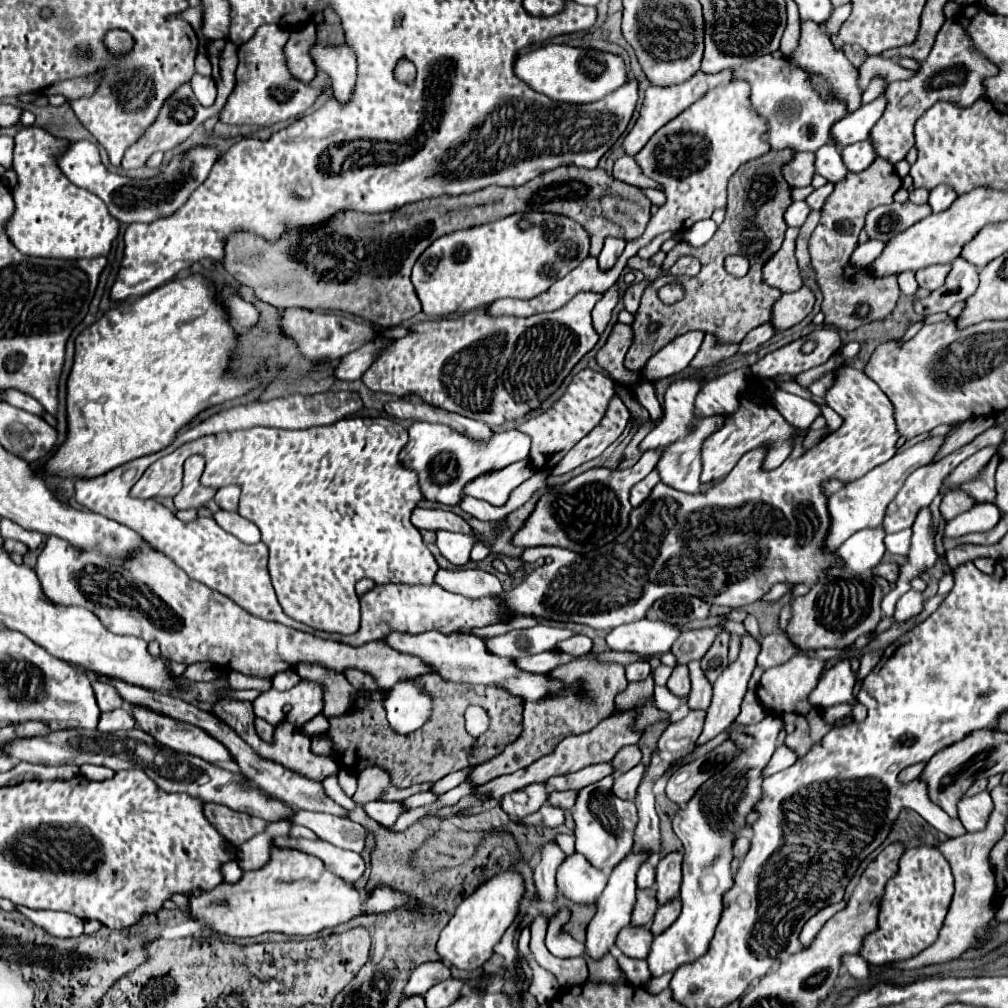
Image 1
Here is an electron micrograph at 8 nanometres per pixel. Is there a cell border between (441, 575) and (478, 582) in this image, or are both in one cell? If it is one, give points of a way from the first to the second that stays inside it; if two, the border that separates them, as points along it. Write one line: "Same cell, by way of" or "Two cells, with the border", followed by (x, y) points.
Same cell, by way of (460, 581)

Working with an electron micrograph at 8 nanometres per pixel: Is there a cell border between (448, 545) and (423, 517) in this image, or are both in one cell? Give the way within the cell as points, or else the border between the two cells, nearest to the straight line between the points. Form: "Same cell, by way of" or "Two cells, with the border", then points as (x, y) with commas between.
Two cells, with the border (435, 531), (449, 530), (450, 532), (459, 532), (462, 534), (467, 534), (468, 536), (474, 538)

